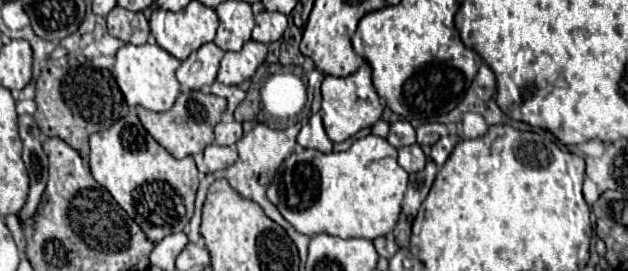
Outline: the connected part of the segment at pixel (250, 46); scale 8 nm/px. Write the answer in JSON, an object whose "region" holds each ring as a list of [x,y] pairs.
{"region":[[[248,40],[238,52],[226,52],[218,70],[218,82],[240,84],[250,80],[258,66],[266,60],[266,52],[266,44],[254,40]]]}

